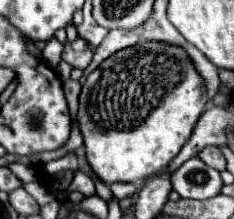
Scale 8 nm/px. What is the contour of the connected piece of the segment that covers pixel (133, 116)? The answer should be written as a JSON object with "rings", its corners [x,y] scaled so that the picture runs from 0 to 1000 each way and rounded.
{"rings":[[[615,183],[581,210],[521,219],[453,265],[402,329],[385,329],[342,420],[333,557],[359,621],[368,731],[410,804],[453,840],[624,822],[692,785],[769,694],[889,466],[897,447],[880,374],[778,210]]]}

